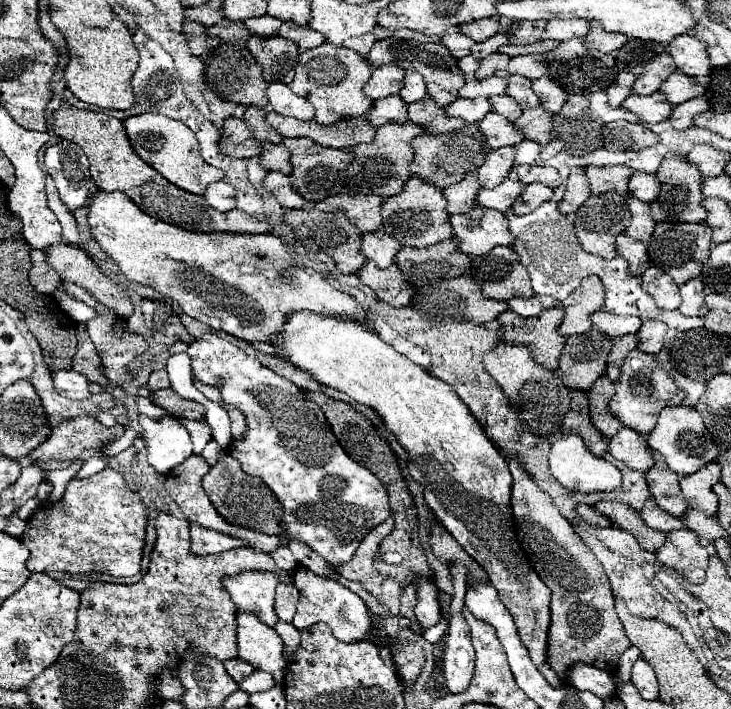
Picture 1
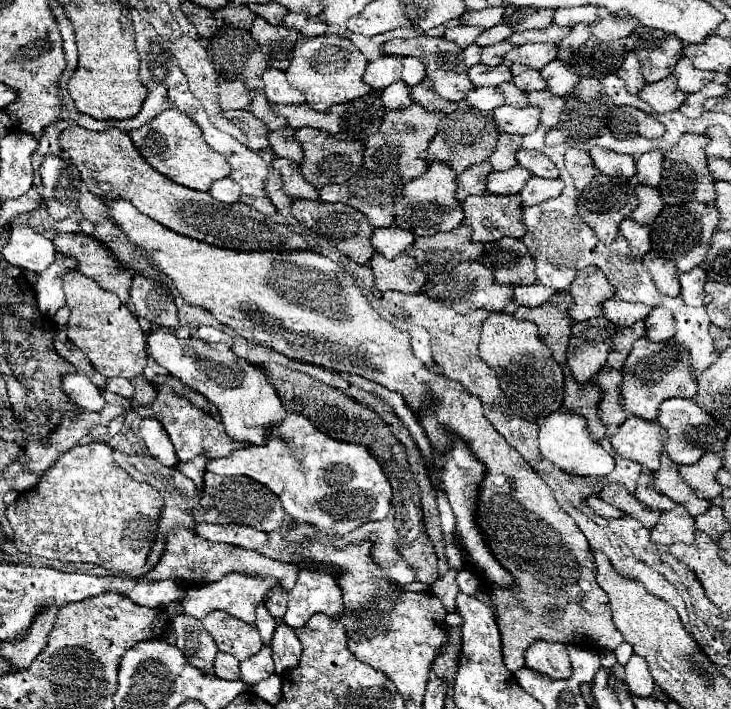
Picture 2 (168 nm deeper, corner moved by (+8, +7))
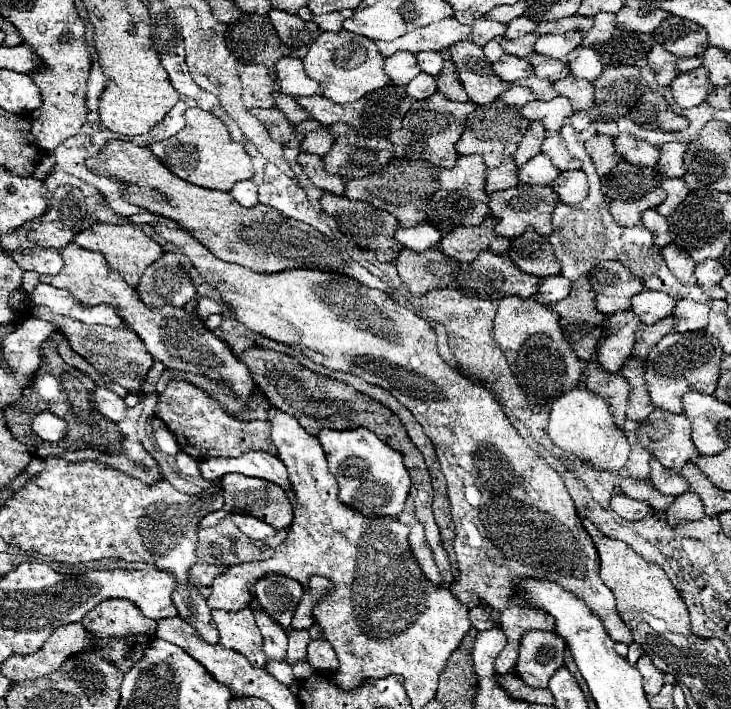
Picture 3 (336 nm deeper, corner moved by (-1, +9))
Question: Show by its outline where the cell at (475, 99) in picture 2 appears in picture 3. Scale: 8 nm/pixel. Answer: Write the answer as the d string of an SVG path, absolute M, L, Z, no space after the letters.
M512 84L512 86L510 86L498 100L504 100L504 102L510 104L510 106L522 106L522 104L534 100L534 92L530 92L530 90L524 88L524 86Z

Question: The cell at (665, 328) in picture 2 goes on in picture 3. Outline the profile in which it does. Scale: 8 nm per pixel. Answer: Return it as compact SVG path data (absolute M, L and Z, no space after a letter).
M678 300L672 316L676 316L676 332L694 332L702 330L708 324L708 310L710 300L704 304L692 302L692 300Z

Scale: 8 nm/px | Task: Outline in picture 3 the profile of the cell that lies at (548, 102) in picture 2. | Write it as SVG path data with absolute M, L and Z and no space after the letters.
M566 76L560 82L554 82L554 90L568 98L574 112L590 110L594 104L594 84L588 84L584 80L576 80L574 76Z

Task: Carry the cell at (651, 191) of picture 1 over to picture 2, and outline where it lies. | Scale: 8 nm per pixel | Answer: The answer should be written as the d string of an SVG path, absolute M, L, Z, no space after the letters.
M647 152L641 158L637 158L637 180L645 186L659 186L661 182L661 164L663 154L661 152Z

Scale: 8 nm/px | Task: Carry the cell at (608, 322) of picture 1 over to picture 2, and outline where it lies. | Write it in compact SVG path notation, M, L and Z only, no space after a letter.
M607 300L603 304L603 316L611 320L615 326L633 326L639 320L645 320L651 306L643 302L623 302L623 300Z

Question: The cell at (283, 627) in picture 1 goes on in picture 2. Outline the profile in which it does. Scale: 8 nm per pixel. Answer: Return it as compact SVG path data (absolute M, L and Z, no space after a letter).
M279 624L275 634L273 634L273 662L275 662L275 672L281 676L283 672L295 668L301 660L301 652L303 646L299 642L299 638L295 636L295 630L289 628L287 624Z

